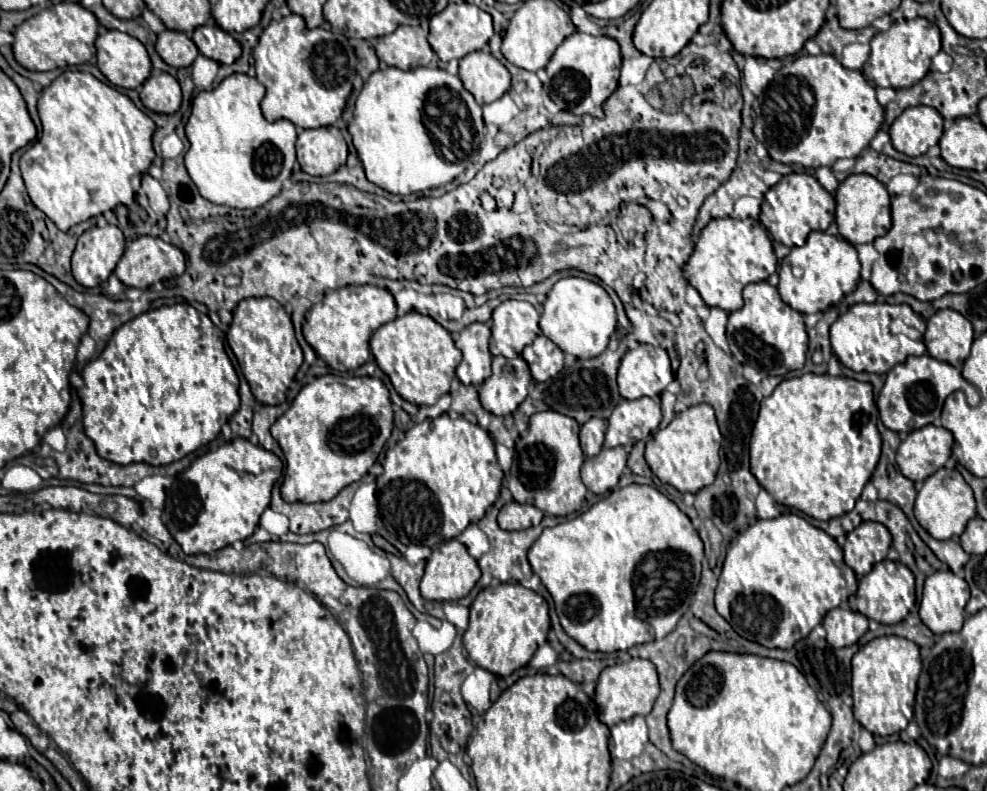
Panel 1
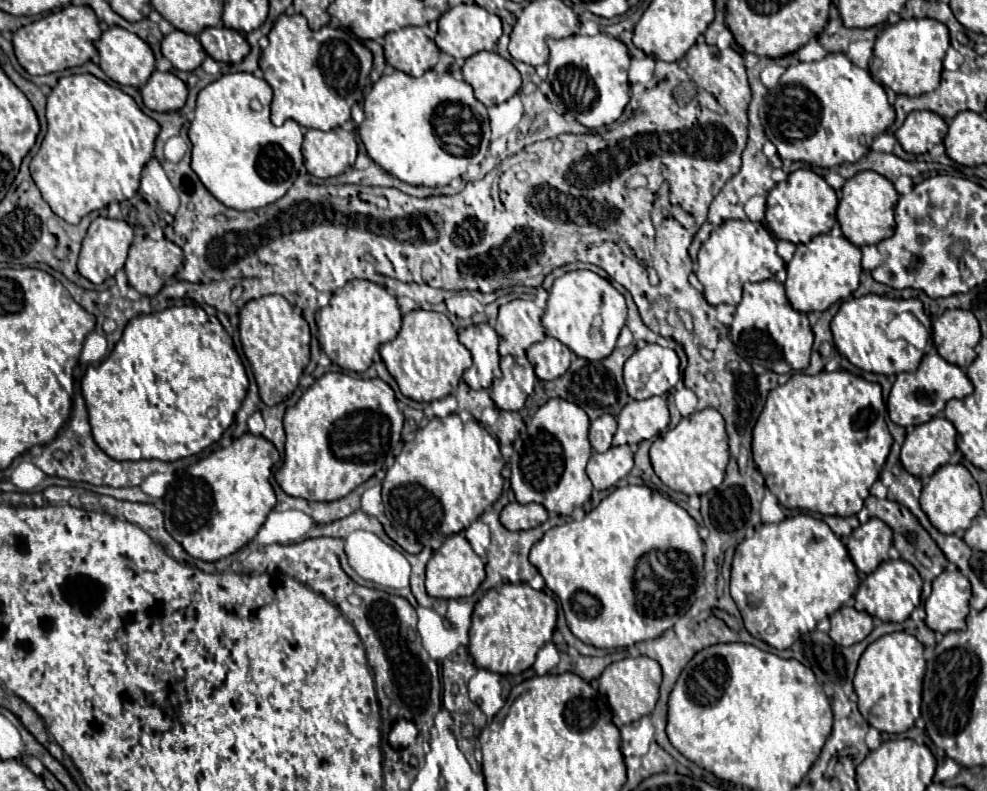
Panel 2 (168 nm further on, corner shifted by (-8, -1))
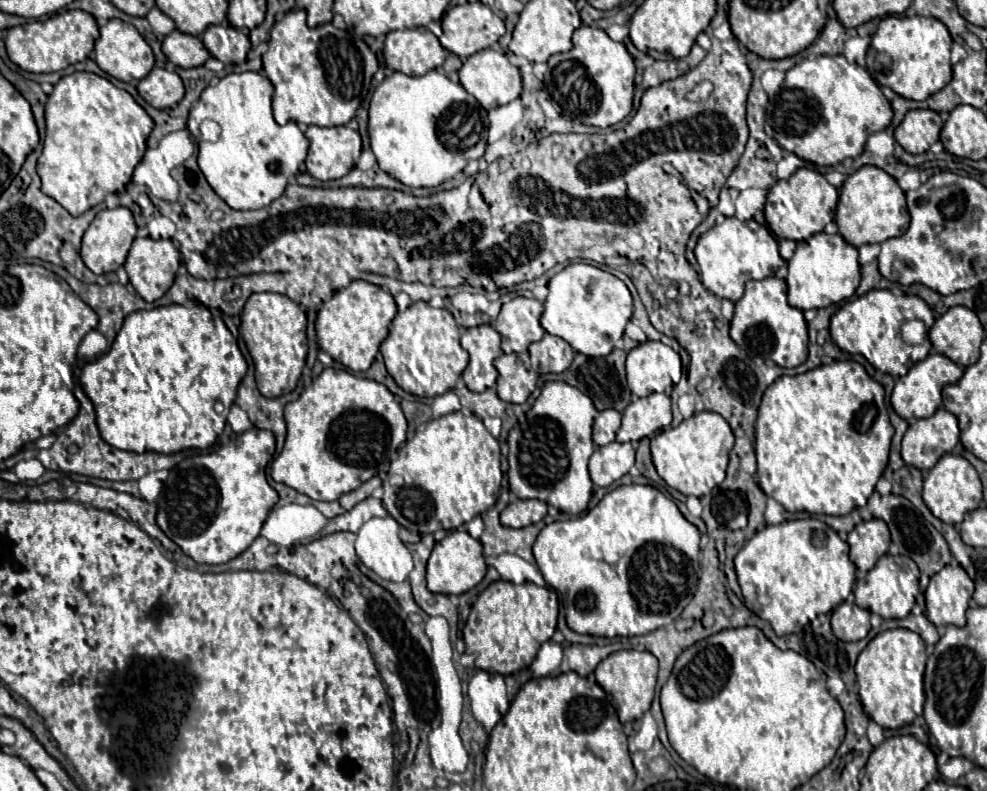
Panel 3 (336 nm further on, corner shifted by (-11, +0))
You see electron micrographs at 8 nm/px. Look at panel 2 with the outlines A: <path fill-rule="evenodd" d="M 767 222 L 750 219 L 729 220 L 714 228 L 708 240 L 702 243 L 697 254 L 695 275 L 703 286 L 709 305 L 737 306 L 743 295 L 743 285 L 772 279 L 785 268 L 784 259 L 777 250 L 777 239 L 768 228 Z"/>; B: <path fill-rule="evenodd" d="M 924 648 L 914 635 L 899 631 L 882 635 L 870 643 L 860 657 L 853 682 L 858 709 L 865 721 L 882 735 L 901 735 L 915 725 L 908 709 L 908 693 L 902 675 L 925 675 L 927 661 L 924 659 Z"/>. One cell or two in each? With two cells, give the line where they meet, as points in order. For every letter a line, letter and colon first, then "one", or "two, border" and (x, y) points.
A: one
B: one

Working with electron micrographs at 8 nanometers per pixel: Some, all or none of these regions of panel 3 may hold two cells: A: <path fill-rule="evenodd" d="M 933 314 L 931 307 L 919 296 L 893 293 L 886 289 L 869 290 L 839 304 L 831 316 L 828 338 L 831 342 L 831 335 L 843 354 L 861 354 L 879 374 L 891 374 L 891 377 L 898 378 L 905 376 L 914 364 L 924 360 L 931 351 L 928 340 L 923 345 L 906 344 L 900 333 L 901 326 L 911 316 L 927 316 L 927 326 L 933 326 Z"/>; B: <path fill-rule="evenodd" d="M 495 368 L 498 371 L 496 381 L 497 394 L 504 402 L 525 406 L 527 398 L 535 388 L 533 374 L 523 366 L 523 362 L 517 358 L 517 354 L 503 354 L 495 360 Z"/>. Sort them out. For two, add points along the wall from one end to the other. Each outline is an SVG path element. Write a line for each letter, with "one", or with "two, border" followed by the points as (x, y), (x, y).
A: one
B: one

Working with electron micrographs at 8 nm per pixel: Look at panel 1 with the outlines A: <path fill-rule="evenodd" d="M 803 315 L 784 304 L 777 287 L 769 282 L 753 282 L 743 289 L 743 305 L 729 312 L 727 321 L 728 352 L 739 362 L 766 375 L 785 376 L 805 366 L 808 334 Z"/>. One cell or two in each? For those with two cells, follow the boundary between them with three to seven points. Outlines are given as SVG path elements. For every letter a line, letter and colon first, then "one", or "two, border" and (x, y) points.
A: one

